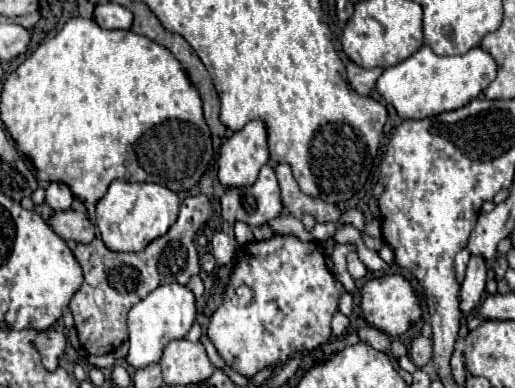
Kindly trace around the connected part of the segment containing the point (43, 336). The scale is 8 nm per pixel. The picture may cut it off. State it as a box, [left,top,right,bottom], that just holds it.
[34,329,66,371]

